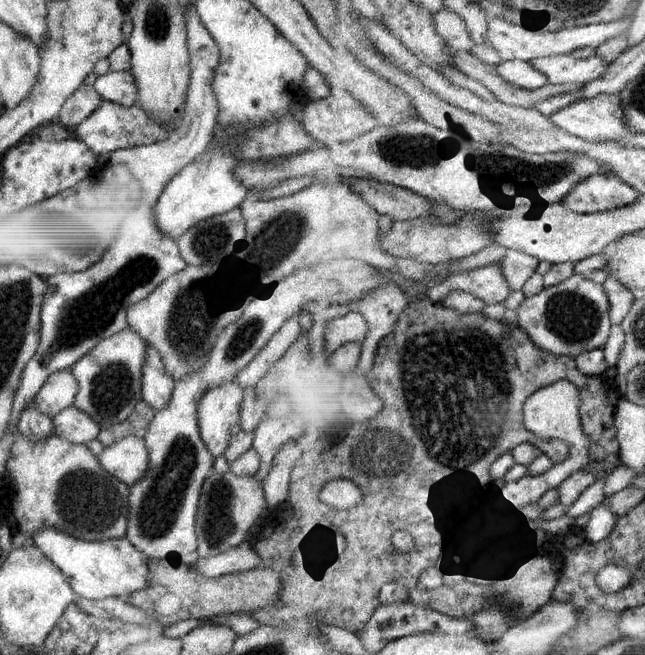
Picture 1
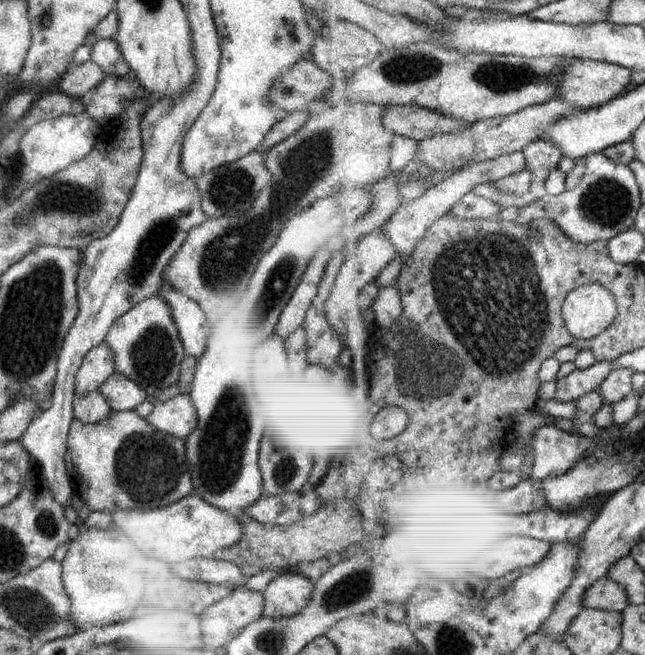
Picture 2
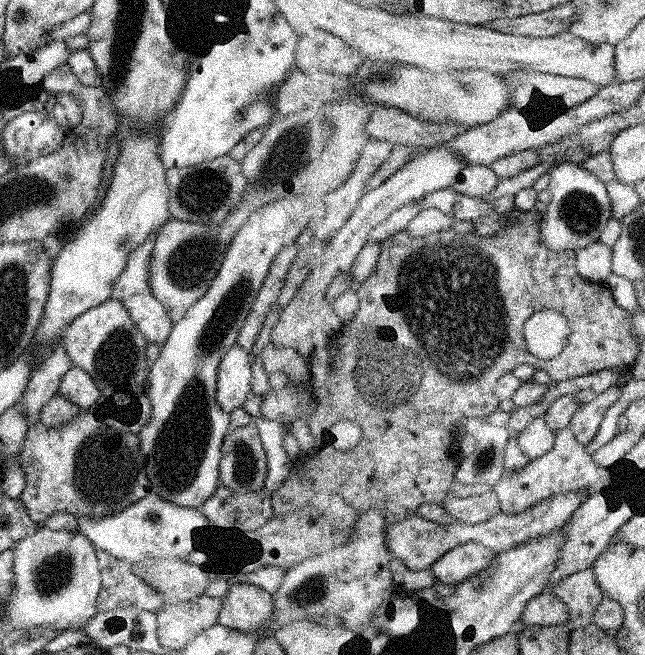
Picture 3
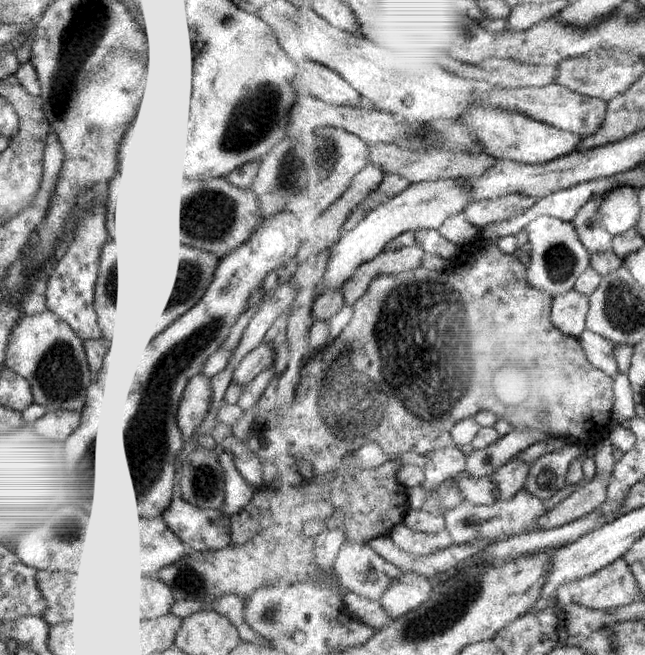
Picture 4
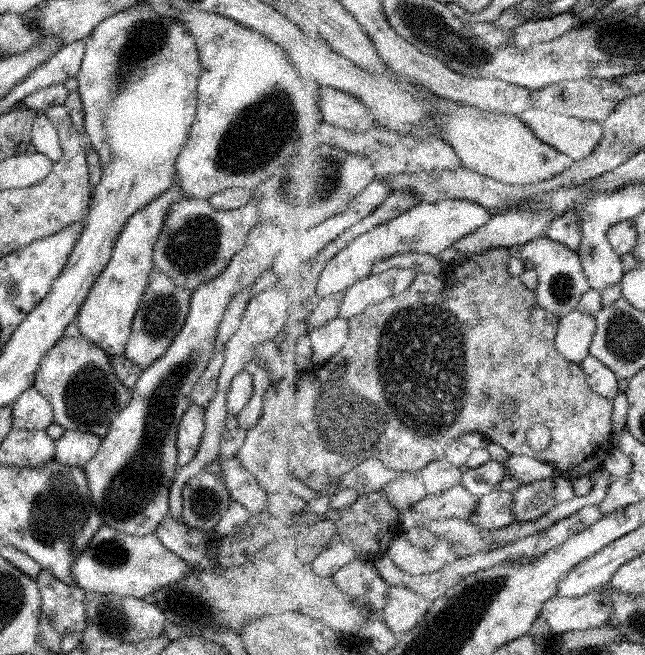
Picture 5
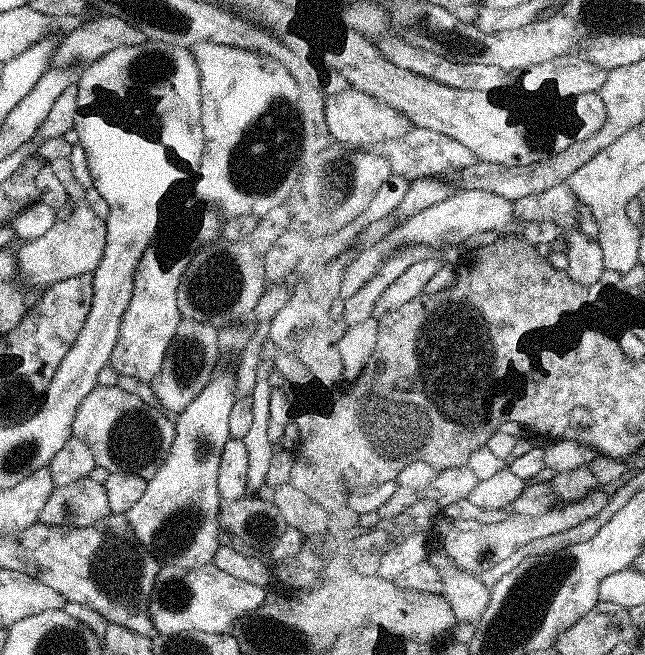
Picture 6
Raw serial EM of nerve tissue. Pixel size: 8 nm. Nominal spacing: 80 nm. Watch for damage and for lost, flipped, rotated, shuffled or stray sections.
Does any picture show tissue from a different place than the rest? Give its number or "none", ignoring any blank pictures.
none

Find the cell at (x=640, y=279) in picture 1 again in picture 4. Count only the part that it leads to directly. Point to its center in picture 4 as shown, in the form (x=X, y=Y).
(x=621, y=209)

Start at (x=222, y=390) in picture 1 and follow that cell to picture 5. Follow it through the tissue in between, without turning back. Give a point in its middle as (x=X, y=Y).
(x=191, y=429)

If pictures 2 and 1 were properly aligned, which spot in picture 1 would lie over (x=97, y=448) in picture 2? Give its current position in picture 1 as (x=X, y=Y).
(x=40, y=475)

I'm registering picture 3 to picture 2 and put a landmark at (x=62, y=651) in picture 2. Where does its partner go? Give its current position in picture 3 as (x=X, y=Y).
(x=13, y=647)

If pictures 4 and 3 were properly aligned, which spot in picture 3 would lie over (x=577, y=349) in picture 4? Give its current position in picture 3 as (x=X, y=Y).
(x=606, y=293)

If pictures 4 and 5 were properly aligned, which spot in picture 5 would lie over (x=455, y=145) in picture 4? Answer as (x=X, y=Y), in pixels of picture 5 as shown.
(x=457, y=170)

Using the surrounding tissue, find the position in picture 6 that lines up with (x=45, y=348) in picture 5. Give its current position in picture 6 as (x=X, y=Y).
(x=81, y=398)

